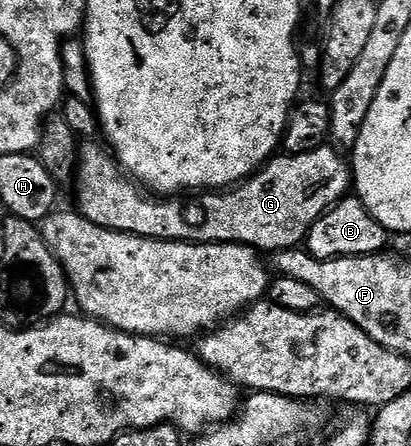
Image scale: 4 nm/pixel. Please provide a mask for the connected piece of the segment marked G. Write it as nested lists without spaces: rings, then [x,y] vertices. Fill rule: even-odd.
[[[87,138],[78,145],[77,148],[77,184],[79,180],[79,193],[76,194],[75,200],[77,211],[80,216],[83,216],[89,222],[93,222],[97,226],[101,226],[105,230],[113,230],[114,232],[124,232],[125,234],[133,234],[141,238],[153,238],[154,240],[168,240],[169,242],[185,242],[186,244],[244,244],[250,248],[254,248],[263,254],[274,254],[283,252],[287,248],[298,248],[304,243],[309,234],[309,230],[320,218],[334,208],[340,200],[344,199],[352,191],[353,188],[353,173],[351,165],[346,159],[343,160],[338,156],[340,153],[334,147],[324,146],[316,148],[313,152],[302,152],[296,156],[290,154],[279,154],[267,161],[254,176],[248,176],[241,184],[234,185],[226,190],[215,190],[210,194],[199,194],[196,200],[187,200],[191,198],[160,198],[158,195],[152,194],[150,191],[144,190],[128,173],[124,172],[119,166],[118,160],[102,143],[97,143],[94,139]]]

